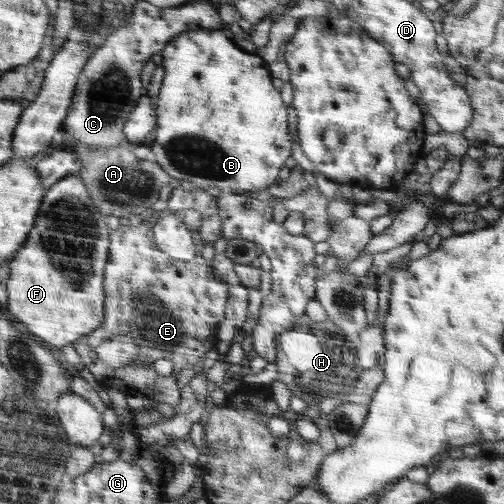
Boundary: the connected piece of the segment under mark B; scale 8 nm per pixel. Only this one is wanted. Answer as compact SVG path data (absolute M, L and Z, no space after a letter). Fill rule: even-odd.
M200 29L185 32L175 36L166 44L160 53L164 78L156 104L156 139L150 139L150 148L156 157L156 163L171 177L180 179L181 182L188 181L197 188L208 190L208 188L219 188L223 193L234 192L236 194L246 191L264 190L277 183L278 174L285 166L286 160L291 156L291 136L288 130L287 107L280 97L280 92L274 88L269 63L260 54L247 53L242 50L236 42L229 39L219 29Z

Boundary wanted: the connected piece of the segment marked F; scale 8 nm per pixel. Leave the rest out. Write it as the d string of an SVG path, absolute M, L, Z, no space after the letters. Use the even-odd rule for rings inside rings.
M67 175L65 179L61 179L57 184L54 184L49 189L46 189L44 203L41 205L40 215L37 217L37 222L34 223L33 230L30 231L30 240L26 240L26 248L22 246L18 250L16 258L10 260L10 276L7 280L7 296L8 306L7 310L10 312L12 319L22 321L28 331L35 336L36 340L45 343L45 346L52 346L52 348L60 349L63 346L70 345L77 342L78 339L96 331L101 326L104 316L104 291L102 288L102 280L105 280L104 266L108 262L108 226L106 226L106 218L104 214L98 212L96 202L92 200L92 195L88 191L88 187L81 180L78 175Z

